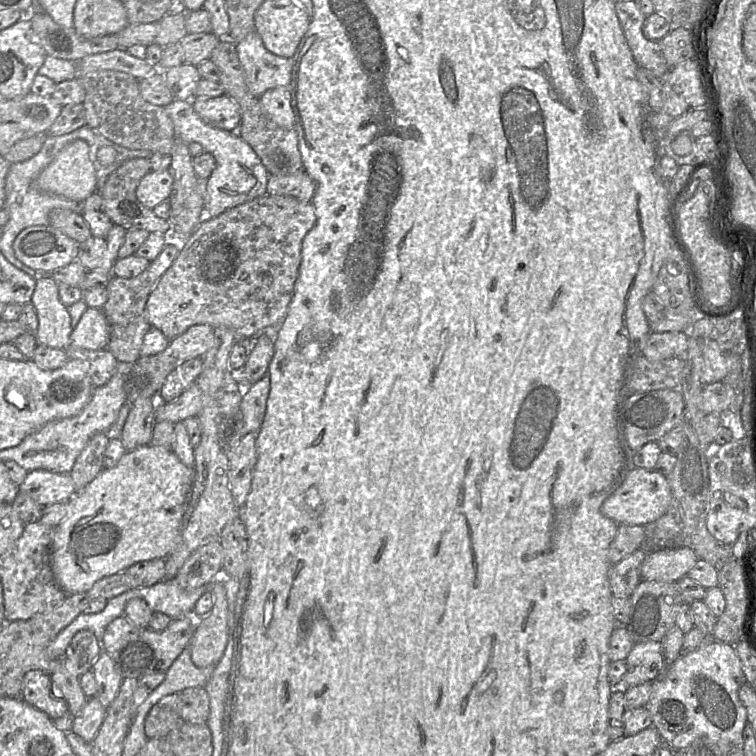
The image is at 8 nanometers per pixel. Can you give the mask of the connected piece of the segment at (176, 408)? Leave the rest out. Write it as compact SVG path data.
M194 382L179 398L163 402L155 408L155 420L170 421L173 424L196 417L203 408L203 393Z

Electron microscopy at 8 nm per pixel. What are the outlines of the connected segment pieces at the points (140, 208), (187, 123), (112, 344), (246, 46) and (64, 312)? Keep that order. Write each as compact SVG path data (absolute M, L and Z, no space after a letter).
M134 158L123 162L109 174L104 184L99 186L95 192L102 198L100 211L106 214L114 224L122 226L126 231L143 229L149 233L168 234L170 223L157 217L152 209L145 207L136 196L140 180L150 171L152 171L151 166L146 158Z
M174 100L164 106L174 126L175 139L185 143L199 143L204 152L215 158L215 168L206 182L206 203L203 218L216 217L228 209L267 194L269 173L261 159L235 131L217 128L203 120L194 110L192 100Z
M168 242L160 254L150 262L149 266L134 278L113 276L105 285L108 298L101 308L109 325L110 338L107 350L121 362L132 363L140 357L143 338L150 328L146 318L148 298L159 279L177 258L182 245L179 242Z
M256 31L237 44L237 51L246 85L254 96L260 97L267 90L290 85L292 60L270 52Z
M40 275L31 303L38 317L38 327L33 333L37 345L65 350L71 344L73 329L68 309L59 299L58 283L48 275Z

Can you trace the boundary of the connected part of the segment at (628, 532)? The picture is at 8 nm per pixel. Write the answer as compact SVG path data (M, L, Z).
M619 525L615 538L608 550L608 560L615 565L645 545L646 534L643 526Z

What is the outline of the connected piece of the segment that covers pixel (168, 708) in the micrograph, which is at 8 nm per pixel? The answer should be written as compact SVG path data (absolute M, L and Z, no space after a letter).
M177 694L161 698L149 711L145 719L145 734L148 739L165 737L182 720L178 713Z

